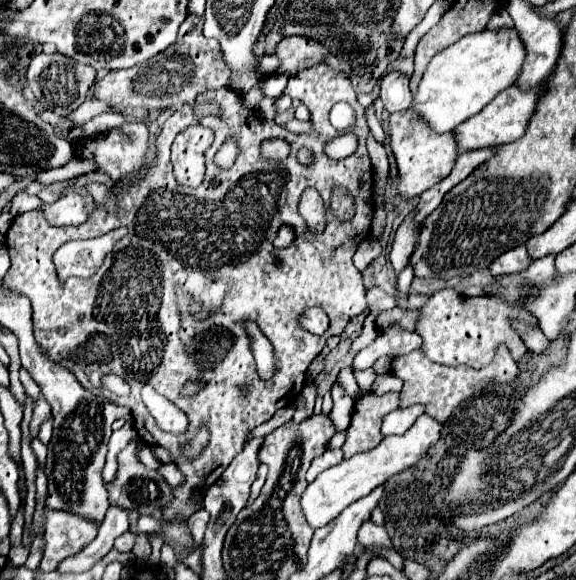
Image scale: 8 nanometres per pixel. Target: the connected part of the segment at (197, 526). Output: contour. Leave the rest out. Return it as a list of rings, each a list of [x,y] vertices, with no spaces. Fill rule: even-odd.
[[[205,509],[197,511],[195,515],[191,515],[191,519],[189,519],[189,527],[191,527],[191,533],[193,533],[195,547],[198,547],[203,542],[207,523],[209,523],[209,515],[207,515]]]

